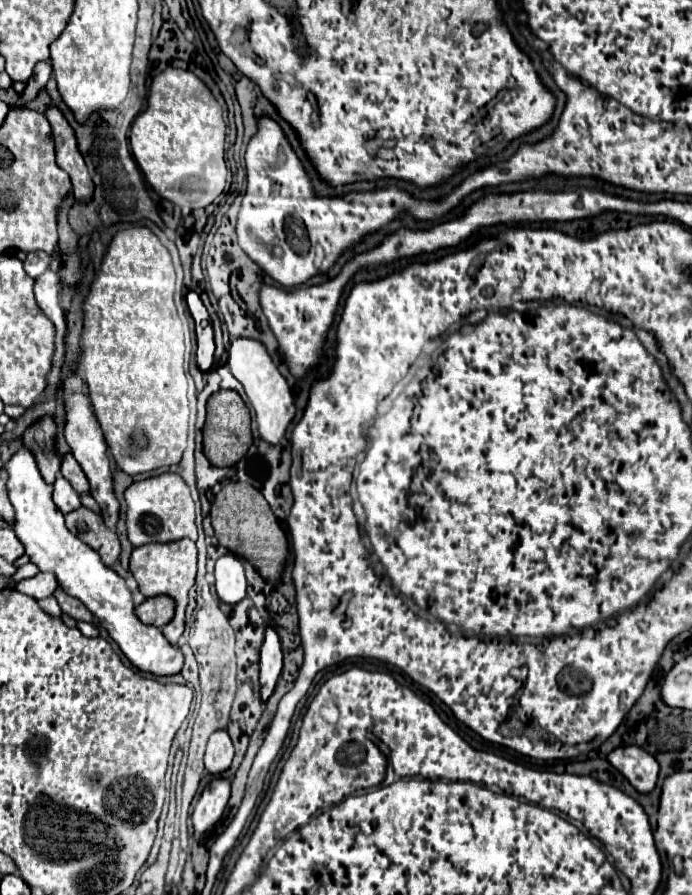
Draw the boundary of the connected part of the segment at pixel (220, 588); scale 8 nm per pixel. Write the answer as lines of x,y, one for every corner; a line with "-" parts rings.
225,554
215,562
215,588
217,596
227,604
237,604
247,592
245,568
239,556

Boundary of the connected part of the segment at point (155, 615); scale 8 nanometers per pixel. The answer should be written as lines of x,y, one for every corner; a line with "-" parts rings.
153,596
153,598
147,598
143,604
139,604
135,612
141,622
161,628
175,614
175,600
171,596

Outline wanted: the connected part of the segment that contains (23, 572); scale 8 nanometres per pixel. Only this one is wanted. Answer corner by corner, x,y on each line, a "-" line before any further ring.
29,562
21,567
19,567
16,571
16,573
12,576
11,582
9,583
8,588
15,588
17,582
21,581
25,578
30,578
35,576
39,572
38,567
33,564
32,562

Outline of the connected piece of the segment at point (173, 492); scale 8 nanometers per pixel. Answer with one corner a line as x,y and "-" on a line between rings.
165,472
147,480
139,480
125,490
125,524
127,536
133,546
143,546
149,542
171,542
179,538
197,538
195,526
195,502
189,494
189,486
179,474

